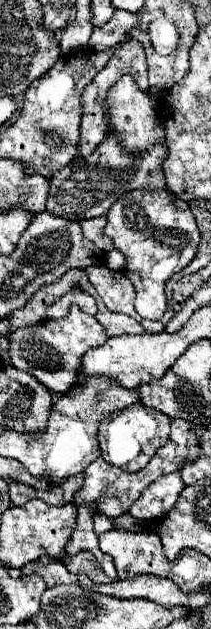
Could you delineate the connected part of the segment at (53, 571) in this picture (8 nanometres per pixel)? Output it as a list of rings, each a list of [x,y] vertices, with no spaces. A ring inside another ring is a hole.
[[[51,561],[51,563],[29,563],[25,565],[25,569],[21,569],[23,575],[41,575],[43,581],[47,583],[47,587],[53,587],[53,585],[66,585],[72,584],[79,585],[79,577],[69,573],[65,569],[65,565],[61,561]]]

